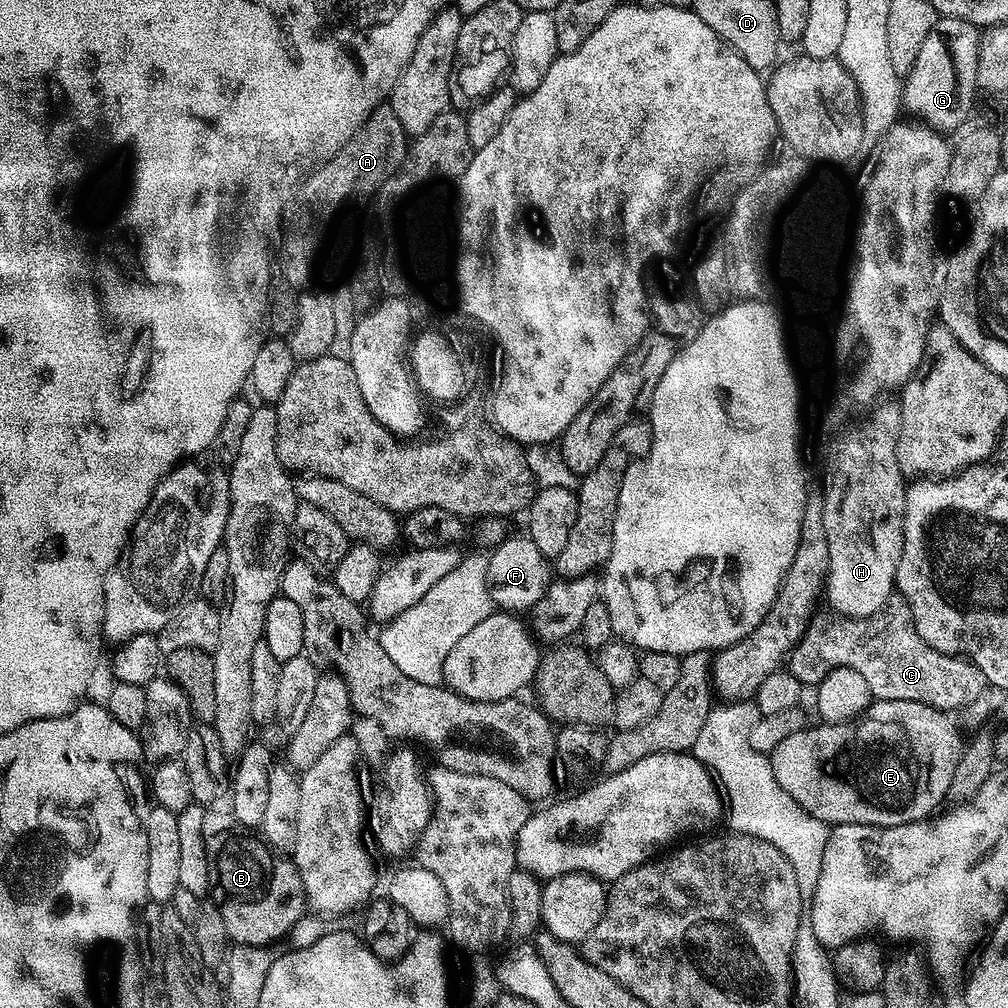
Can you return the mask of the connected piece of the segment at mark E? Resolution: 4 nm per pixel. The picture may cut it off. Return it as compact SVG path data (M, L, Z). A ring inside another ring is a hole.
M876 700L869 704L868 709L860 716L854 717L846 724L817 723L817 728L805 726L798 734L790 734L779 746L774 746L770 754L774 778L802 810L806 810L814 818L818 818L823 824L835 826L837 824L865 824L866 826L878 826L889 828L890 826L902 826L915 820L929 819L941 807L950 790L950 782L954 778L954 766L958 766L958 758L962 751L962 739L960 740L957 730L952 726L953 717L938 708L931 708L922 702L902 702L901 700Z

